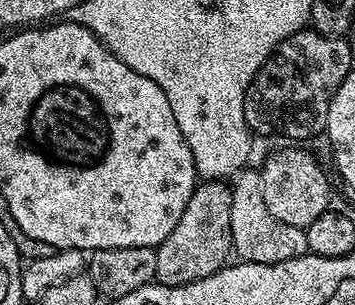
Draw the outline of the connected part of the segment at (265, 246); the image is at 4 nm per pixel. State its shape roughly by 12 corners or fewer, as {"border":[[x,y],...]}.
{"border":[[259,170],[231,184],[231,250],[245,263],[281,263],[301,232],[262,201]]}

